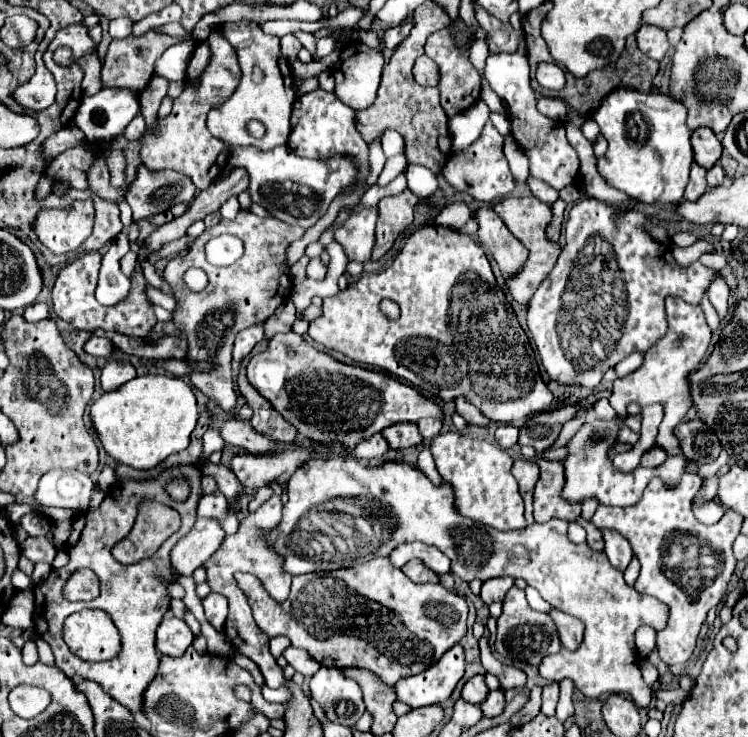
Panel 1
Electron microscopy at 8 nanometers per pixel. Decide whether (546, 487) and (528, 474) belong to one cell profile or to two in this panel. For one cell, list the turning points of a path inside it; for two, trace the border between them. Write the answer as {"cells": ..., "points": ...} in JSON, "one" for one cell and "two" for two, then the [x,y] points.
{"cells":"two","points":[[536,522],[534,519],[533,498],[534,489],[540,476],[540,468],[538,467],[537,463]]}

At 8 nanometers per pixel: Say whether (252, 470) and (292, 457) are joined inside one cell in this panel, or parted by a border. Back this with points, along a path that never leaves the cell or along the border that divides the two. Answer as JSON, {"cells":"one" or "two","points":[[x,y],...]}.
{"cells":"one","points":[[271,468]]}

